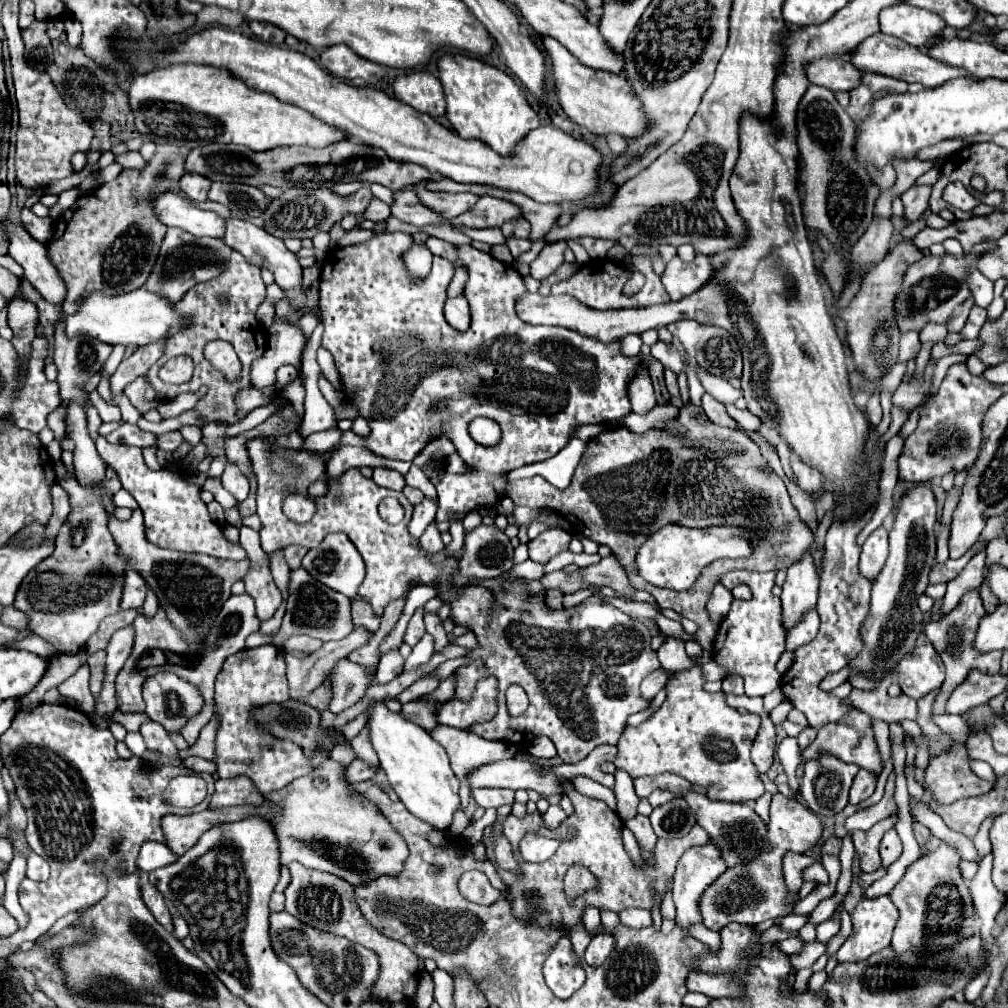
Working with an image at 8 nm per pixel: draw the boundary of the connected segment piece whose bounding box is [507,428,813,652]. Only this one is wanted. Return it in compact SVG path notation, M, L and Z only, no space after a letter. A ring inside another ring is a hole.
M629 428L605 430L587 442L587 450L581 456L567 490L551 492L551 484L547 484L543 476L533 476L511 482L507 496L517 506L553 508L557 514L565 516L569 524L577 524L583 536L597 544L607 544L637 590L647 590L657 600L659 608L673 608L699 624L697 642L703 650L711 652L719 624L711 620L707 602L717 584L717 576L731 570L783 570L793 560L801 558L813 542L811 530L801 522L791 504L785 482L775 472L769 472L759 448L739 430L735 430L735 438L731 434L721 434L721 446L717 448L707 440L703 454L689 438L659 428L651 428L645 434L635 434ZM665 524L685 524L693 528L745 524L755 530L753 540L757 550L745 560L715 562L703 570L695 588L667 594L665 588L657 588L637 576L633 562L637 548L647 540L647 534Z

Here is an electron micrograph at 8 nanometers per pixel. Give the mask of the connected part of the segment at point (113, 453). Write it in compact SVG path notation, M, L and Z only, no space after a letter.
M105 438L97 440L97 452L117 474L125 490L133 494L137 500L147 528L147 540L169 550L179 552L199 552L209 554L215 558L227 560L243 560L247 558L245 550L239 544L231 544L217 522L211 520L207 512L207 504L201 500L201 486L193 484L189 478L191 474L185 468L177 468L175 472L167 466L161 470L151 470L139 446L125 446L125 444L111 444Z

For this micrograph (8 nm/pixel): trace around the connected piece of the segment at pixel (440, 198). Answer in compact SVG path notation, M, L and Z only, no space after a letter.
M415 188L419 200L433 208L435 212L443 214L445 218L455 218L461 212L467 212L473 208L473 204L479 200L479 196L473 196L471 192L465 194L445 194L445 192L429 192L425 188Z

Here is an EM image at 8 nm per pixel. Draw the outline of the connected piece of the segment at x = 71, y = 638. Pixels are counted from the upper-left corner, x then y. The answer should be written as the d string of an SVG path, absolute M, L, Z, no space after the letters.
M65 476L61 486L69 494L71 514L57 534L53 554L41 560L23 578L13 606L27 614L29 630L53 644L59 654L77 656L89 636L97 632L99 622L119 612L127 564L119 558L117 544L107 530L107 512L101 500L93 492L81 488L71 476Z

